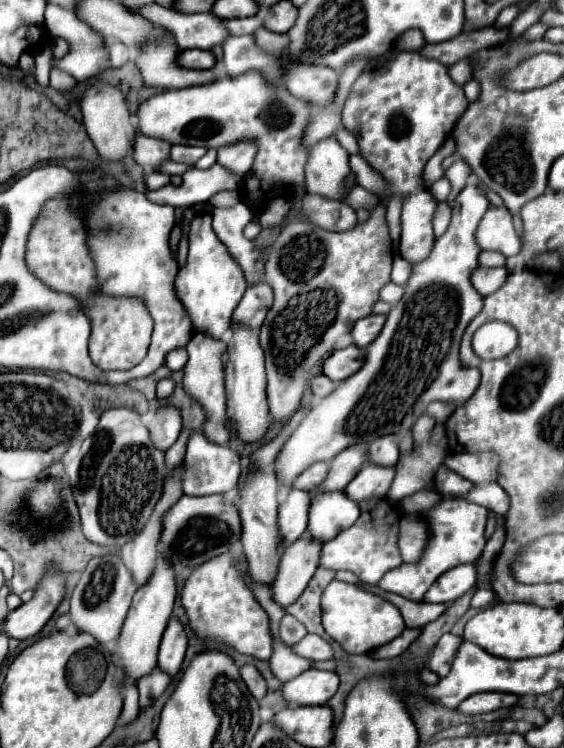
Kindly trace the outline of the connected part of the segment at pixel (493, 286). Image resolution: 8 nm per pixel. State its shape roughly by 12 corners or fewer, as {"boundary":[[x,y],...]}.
{"boundary":[[476,267],[470,281],[486,297],[508,277],[504,267]]}

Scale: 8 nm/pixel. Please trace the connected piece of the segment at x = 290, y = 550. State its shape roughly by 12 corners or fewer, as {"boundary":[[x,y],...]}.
{"boundary":[[302,535],[284,549],[272,587],[294,603],[320,565],[322,543]]}

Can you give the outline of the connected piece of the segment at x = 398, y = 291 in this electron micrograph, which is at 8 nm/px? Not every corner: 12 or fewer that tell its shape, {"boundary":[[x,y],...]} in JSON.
{"boundary":[[388,283],[380,291],[380,299],[398,303],[404,289],[396,283]]}

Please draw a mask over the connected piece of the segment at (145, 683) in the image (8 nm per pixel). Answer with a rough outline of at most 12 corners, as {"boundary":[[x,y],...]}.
{"boundary":[[162,671],[138,683],[140,709],[150,707],[170,685]]}

